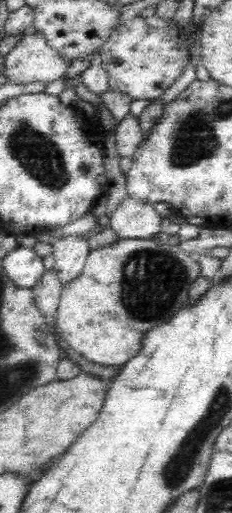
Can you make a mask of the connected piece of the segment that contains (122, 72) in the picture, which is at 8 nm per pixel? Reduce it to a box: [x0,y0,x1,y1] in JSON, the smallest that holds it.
[101,17,185,101]

